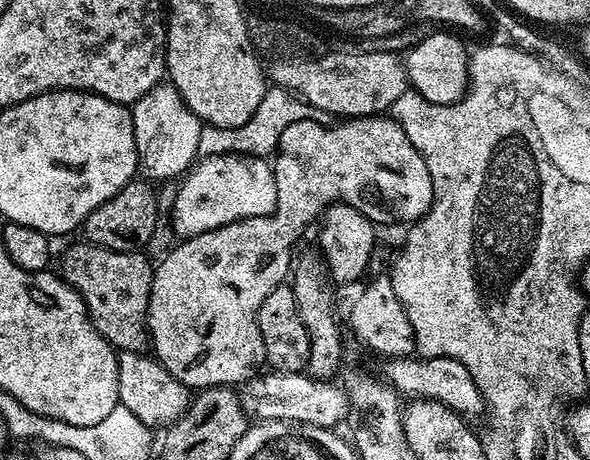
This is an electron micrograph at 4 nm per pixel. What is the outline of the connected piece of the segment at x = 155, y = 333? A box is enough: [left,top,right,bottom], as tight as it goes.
[148,116,432,388]

